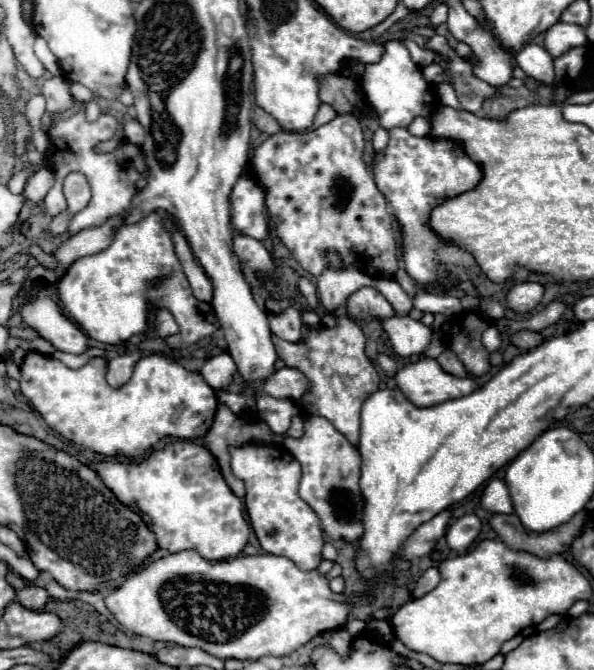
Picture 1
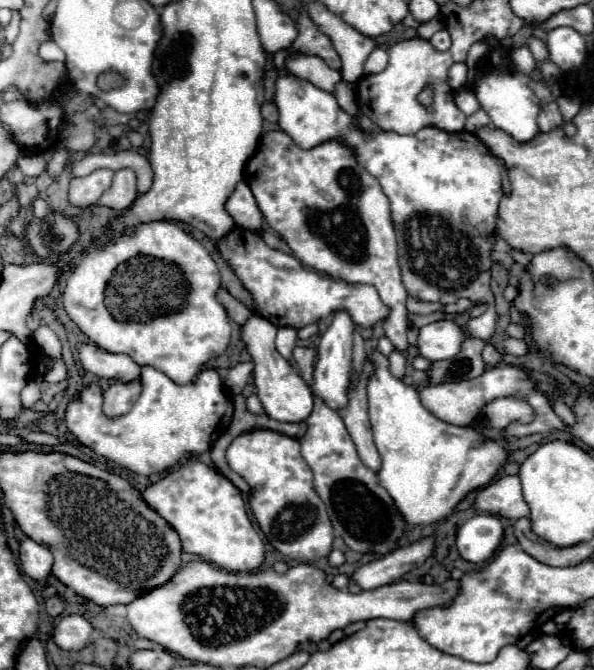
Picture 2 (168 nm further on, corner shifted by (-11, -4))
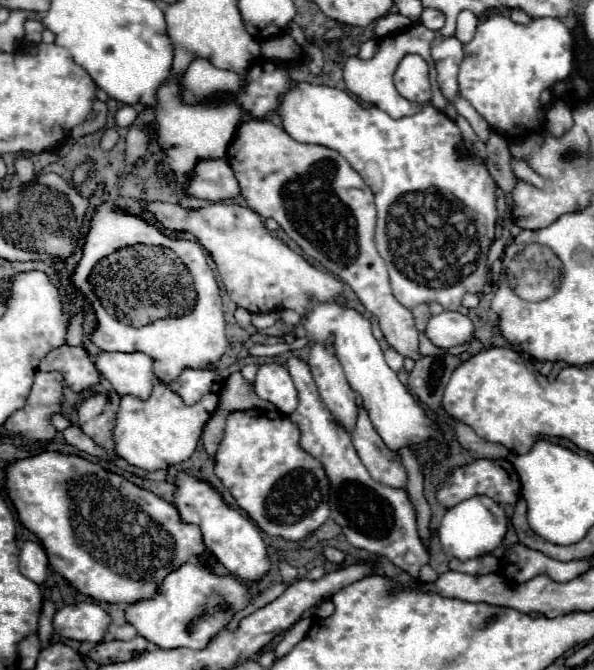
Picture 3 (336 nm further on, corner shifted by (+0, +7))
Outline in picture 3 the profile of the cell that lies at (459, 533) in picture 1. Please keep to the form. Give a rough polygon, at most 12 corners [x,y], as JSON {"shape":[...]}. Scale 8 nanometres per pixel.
{"shape":[[486,496],[444,514],[440,544],[458,560],[488,554],[506,514]]}

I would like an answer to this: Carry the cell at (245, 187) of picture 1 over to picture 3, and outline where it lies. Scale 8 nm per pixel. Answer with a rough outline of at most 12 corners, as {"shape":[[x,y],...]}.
{"shape":[[204,160],[186,192],[210,202],[236,198],[226,160]]}

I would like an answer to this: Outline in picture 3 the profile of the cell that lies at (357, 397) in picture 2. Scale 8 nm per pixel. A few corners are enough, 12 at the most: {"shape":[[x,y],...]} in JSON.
{"shape":[[364,408],[350,438],[376,482],[406,484],[404,466],[384,446]]}

